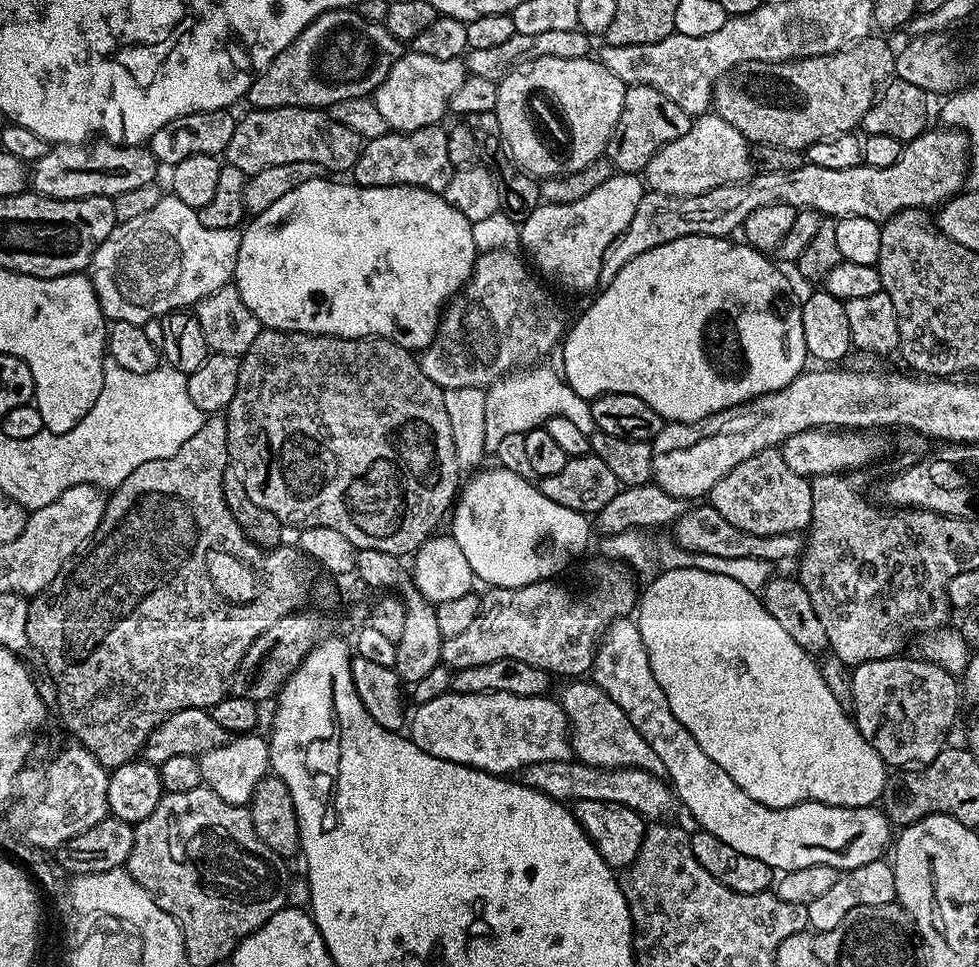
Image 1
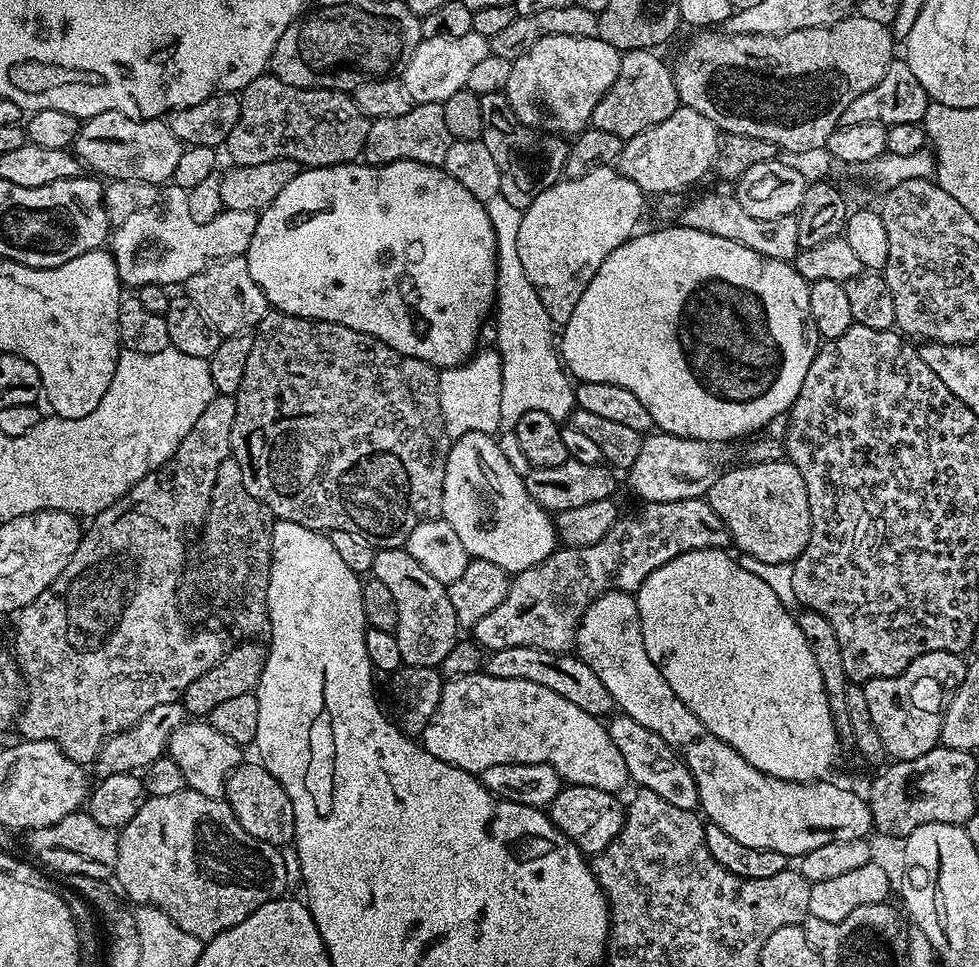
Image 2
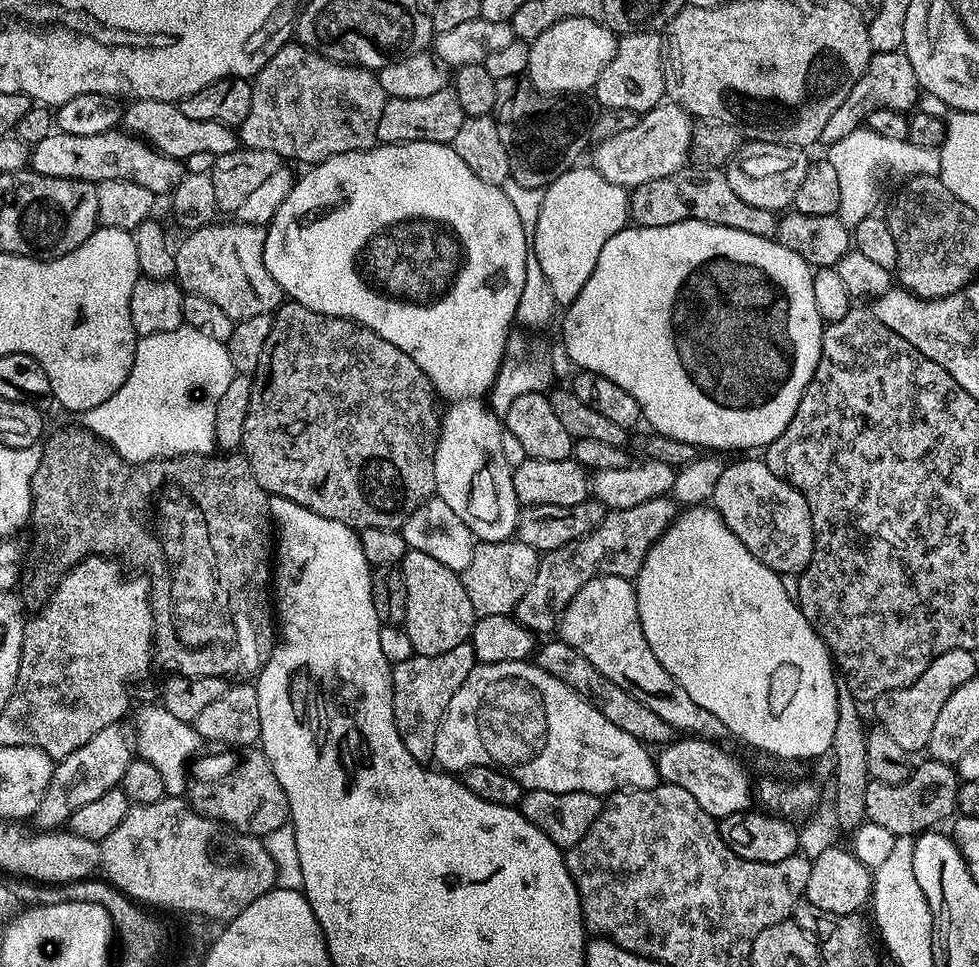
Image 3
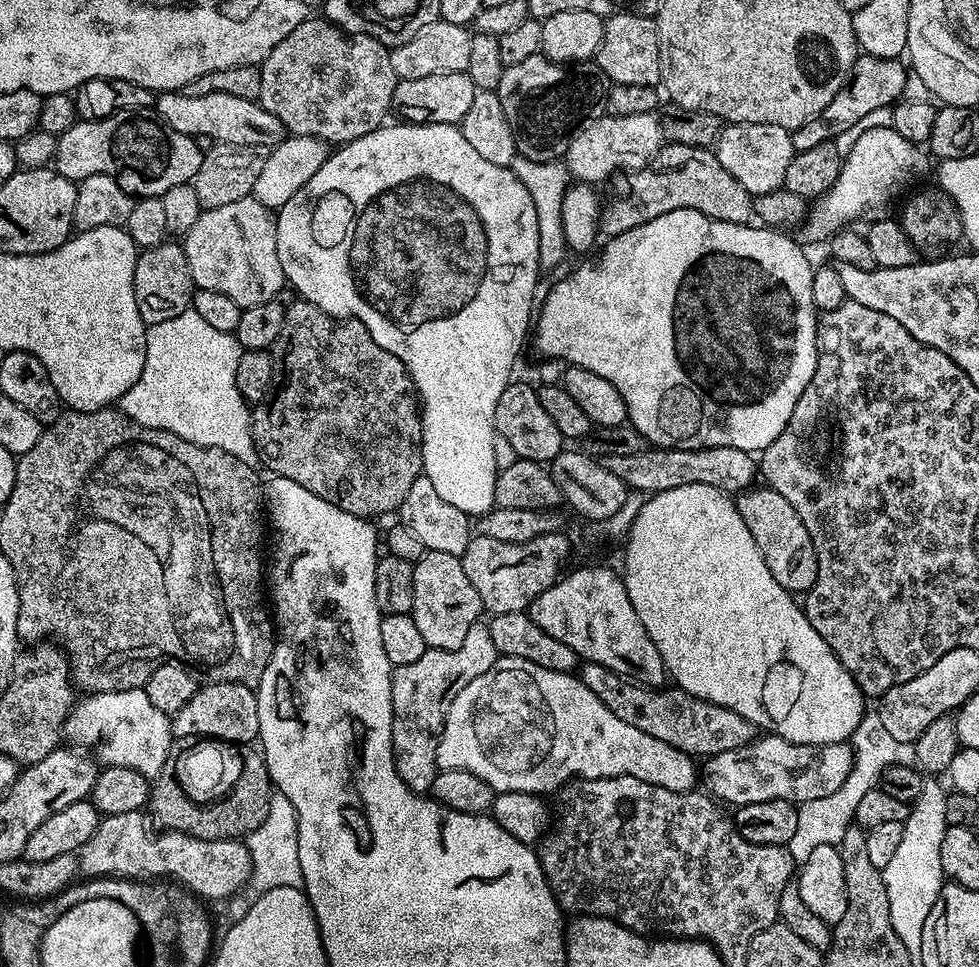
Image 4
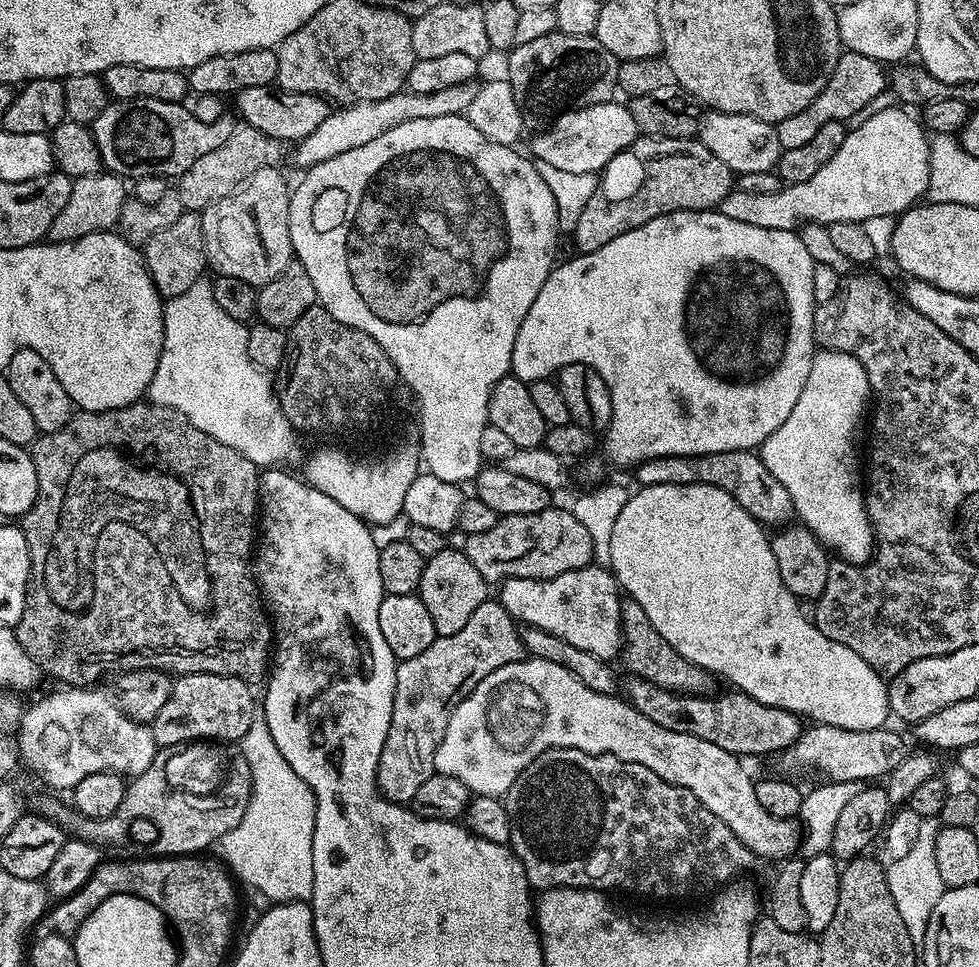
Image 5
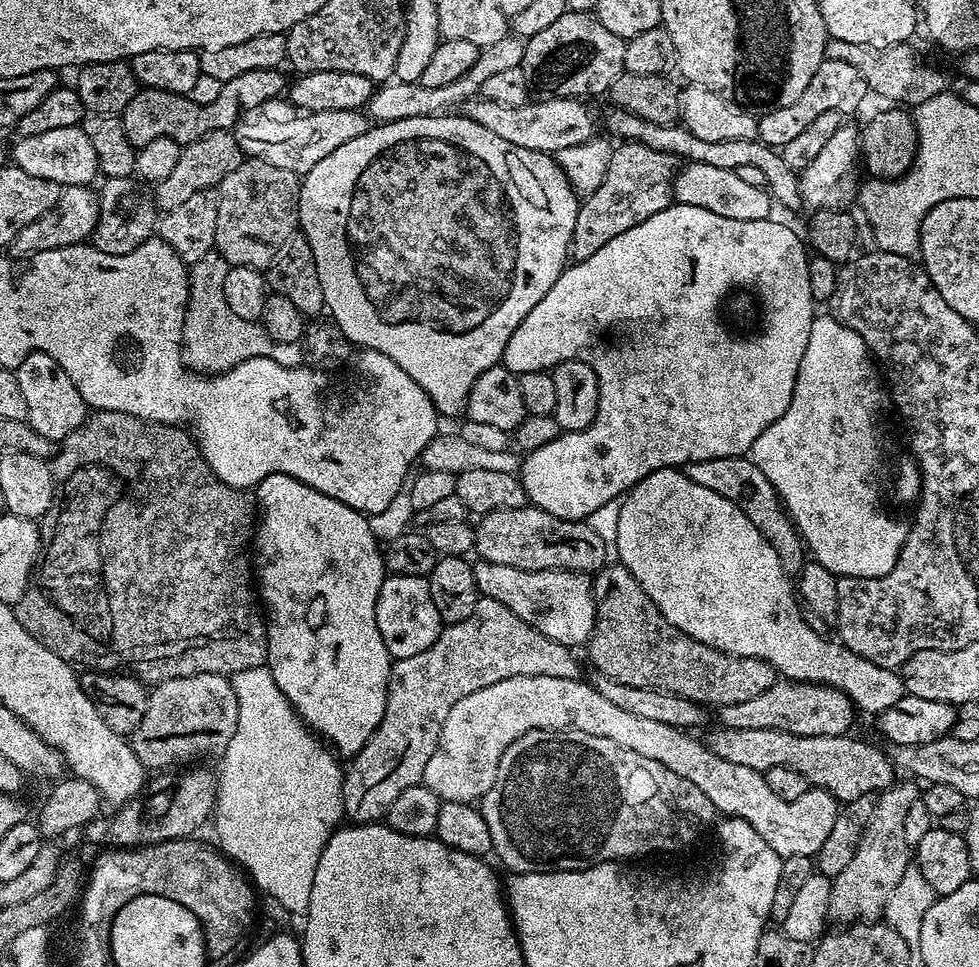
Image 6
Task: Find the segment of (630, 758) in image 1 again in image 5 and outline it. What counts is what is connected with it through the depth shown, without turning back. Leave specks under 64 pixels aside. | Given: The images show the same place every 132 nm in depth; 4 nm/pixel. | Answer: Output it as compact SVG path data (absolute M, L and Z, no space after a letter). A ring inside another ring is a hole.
M813 723L811 726L805 727L803 731L800 733L800 737L798 738L798 742L794 742L785 752L779 753L778 760L780 760L780 768L781 773L784 774L792 774L788 772L821 772L824 775L823 779L825 781L832 781L834 783L854 783L856 781L861 782L876 782L879 778L887 778L890 773L893 772L894 769L898 767L898 765L904 761L906 755L906 749L904 749L904 744L900 741L900 736L896 732L891 732L891 727L885 726L882 728L875 728L874 730L842 730L841 728L835 728L834 726L830 726L829 724L818 724Z

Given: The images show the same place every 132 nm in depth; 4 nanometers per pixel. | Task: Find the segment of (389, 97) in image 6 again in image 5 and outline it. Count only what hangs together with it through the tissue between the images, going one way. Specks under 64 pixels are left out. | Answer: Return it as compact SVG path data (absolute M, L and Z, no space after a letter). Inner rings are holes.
M475 83L449 86L446 90L436 90L434 94L401 90L378 102L337 107L329 111L326 122L322 122L318 130L314 130L314 134L302 138L293 147L296 149L292 152L292 160L300 170L307 170L330 158L338 158L338 154L346 154L346 150L355 150L357 146L366 146L366 142L374 142L374 138L386 134L386 130L394 130L394 126L402 126L402 122L415 122L417 118L446 118L467 113L470 102L474 102L476 90Z

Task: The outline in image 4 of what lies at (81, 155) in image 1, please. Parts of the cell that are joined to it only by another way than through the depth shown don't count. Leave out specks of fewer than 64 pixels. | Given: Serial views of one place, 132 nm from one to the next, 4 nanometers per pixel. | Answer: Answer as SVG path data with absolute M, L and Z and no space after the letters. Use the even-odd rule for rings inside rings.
M183 90L162 92L156 97L154 112L163 123L169 124L180 134L212 140L216 144L250 146L271 145L285 135L284 124L274 113L260 103L246 98L234 98L234 94L198 94L188 96Z

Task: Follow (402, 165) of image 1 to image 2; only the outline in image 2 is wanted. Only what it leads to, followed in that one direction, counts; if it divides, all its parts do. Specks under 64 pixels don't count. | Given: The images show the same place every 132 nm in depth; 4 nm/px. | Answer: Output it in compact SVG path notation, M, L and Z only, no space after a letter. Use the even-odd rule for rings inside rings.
M413 104L410 110L406 110L406 114L398 114L398 118L382 118L369 123L362 160L366 164L413 160L440 166L443 165L452 142L450 130L446 130L443 104Z

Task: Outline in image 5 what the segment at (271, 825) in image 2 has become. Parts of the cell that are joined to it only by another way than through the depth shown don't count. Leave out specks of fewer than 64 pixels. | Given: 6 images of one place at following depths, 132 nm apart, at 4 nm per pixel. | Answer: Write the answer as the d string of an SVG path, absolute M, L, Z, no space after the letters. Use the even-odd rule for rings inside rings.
M233 755L232 769L227 769L223 781L215 793L210 796L189 796L174 789L166 782L164 760L157 758L142 774L131 777L124 789L122 806L110 814L110 818L90 818L82 814L71 803L59 800L59 795L48 794L38 808L39 815L45 816L64 831L65 837L73 840L85 840L99 845L100 840L108 844L120 844L128 836L135 820L149 820L156 827L156 856L191 856L207 853L207 848L219 845L238 822L242 822L242 814L246 814L246 806L252 797L252 775L250 766L244 757Z

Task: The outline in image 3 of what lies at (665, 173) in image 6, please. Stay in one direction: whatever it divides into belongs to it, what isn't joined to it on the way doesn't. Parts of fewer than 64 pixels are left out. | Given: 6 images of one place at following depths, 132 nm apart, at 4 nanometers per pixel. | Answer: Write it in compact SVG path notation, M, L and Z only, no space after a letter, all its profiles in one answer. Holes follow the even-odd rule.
M710 168L706 174L700 170L688 171L666 174L666 178L654 178L654 182L639 184L631 189L628 198L631 219L642 228L670 226L683 220L709 220L718 226L746 230L746 234L775 237L777 213L762 210L762 206L750 206L750 202L742 202L742 198L734 194L734 186L730 186L727 175L721 169Z

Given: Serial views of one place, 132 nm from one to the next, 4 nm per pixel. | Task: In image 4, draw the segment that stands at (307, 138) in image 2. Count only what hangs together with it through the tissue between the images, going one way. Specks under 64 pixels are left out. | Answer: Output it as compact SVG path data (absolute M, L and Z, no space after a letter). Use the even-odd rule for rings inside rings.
M309 18L294 26L259 65L262 90L258 103L283 122L285 133L319 136L329 145L339 146L370 134L389 119L397 78L394 66L390 66L390 50L385 44L370 34L344 32L327 18L319 19Z

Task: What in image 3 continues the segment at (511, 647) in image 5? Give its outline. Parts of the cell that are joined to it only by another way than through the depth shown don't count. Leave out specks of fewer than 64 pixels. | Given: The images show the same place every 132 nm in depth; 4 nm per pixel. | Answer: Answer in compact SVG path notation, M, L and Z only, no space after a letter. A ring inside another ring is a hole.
M463 644L462 646L454 646L454 650L446 650L446 654L438 654L437 656L417 656L413 655L406 658L406 662L398 662L392 669L392 713L394 714L394 726L398 726L398 738L402 738L402 746L406 746L406 750L410 750L410 754L414 754L414 758L421 762L431 761L434 757L434 738L438 734L438 726L442 722L442 718L446 714L446 706L450 706L450 698L454 698L454 690L458 690L458 686L462 686L462 682L466 680L470 674L470 670L475 668L477 660L471 644Z

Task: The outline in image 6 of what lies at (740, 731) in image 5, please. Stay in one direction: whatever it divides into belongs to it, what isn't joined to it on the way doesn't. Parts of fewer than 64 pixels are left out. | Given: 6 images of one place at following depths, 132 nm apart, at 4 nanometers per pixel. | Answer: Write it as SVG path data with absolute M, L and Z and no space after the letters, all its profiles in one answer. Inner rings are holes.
M777 679L762 694L747 702L719 709L719 723L725 728L738 730L782 730L786 734L803 736L842 736L852 724L852 699L828 684L804 684L801 680Z

